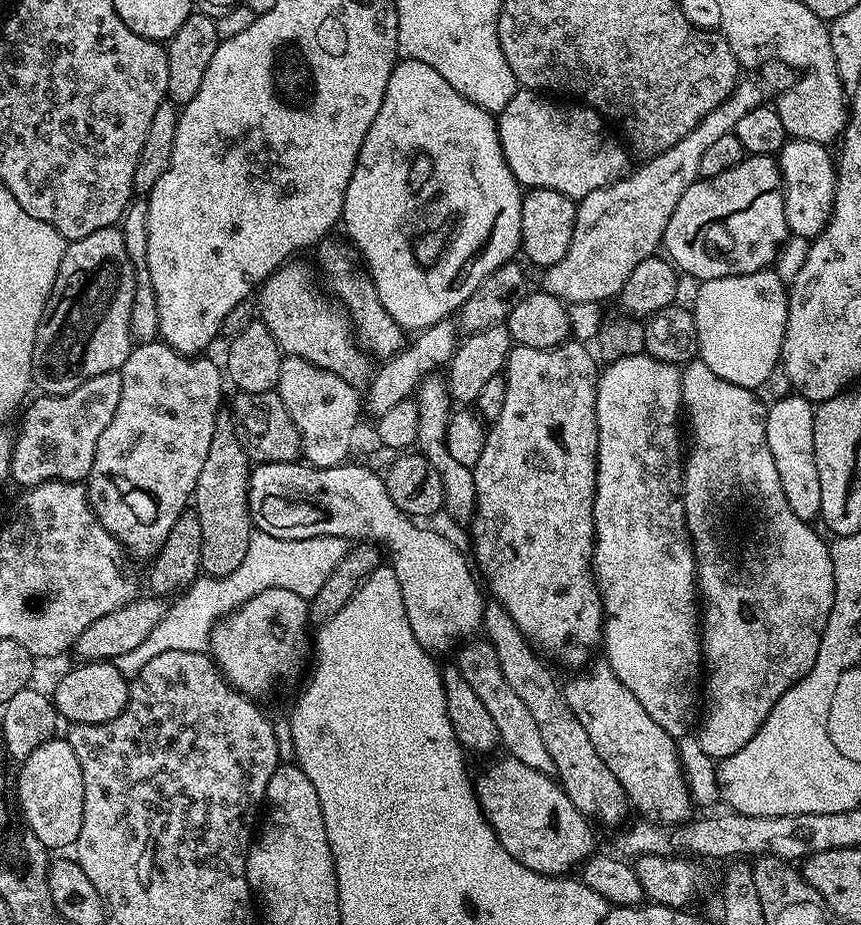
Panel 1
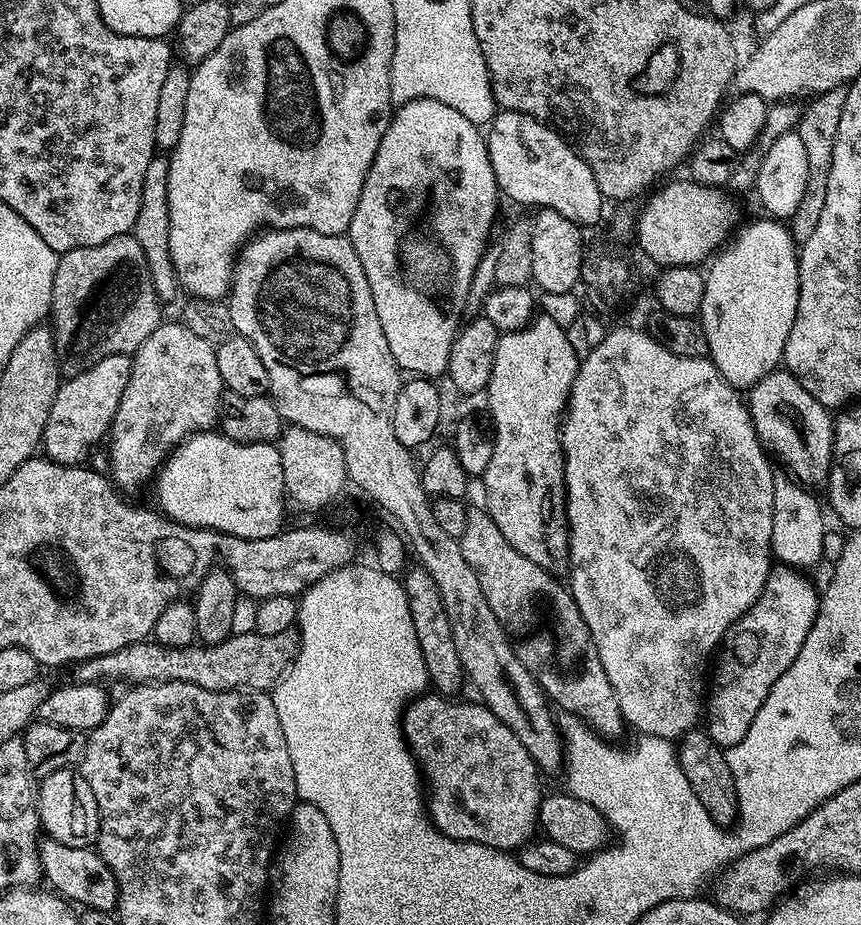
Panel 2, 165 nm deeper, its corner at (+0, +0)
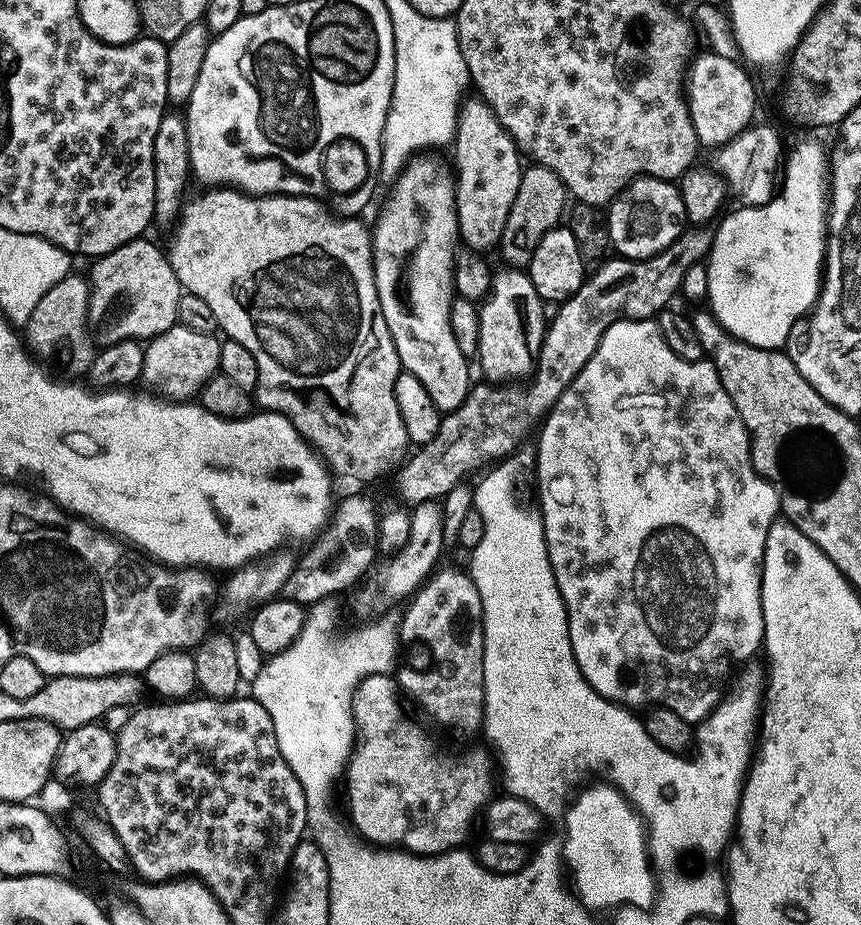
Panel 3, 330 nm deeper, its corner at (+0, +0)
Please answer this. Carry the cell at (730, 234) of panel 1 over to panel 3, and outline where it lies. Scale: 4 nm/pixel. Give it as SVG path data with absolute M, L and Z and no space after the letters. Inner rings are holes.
M641 176L623 188L606 208L608 239L625 260L649 260L666 250L686 227L682 194L673 181Z

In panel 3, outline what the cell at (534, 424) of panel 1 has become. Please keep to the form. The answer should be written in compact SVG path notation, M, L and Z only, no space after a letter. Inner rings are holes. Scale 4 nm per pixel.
M504 270L495 273L492 291L486 302L479 305L480 337L478 338L478 361L487 379L492 382L508 382L511 376L529 375L528 344L538 346L546 331L545 301L536 295L534 282L524 270Z

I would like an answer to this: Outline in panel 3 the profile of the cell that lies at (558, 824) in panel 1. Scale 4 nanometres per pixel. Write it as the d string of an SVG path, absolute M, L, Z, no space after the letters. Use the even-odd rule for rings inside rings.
M374 674L366 677L352 695L352 716L356 719L356 743L352 749L352 758L348 761L346 769L346 784L348 780L348 812L352 815L350 824L353 829L363 839L373 842L378 846L403 846L407 851L414 852L418 856L437 856L440 852L450 852L459 849L468 840L468 835L472 832L472 827L477 827L478 813L493 799L492 792L492 764L494 768L494 756L487 747L468 748L465 752L447 752L440 748L440 744L419 724L416 720L411 720L404 713L404 704L400 701L402 689L397 677L392 674Z

